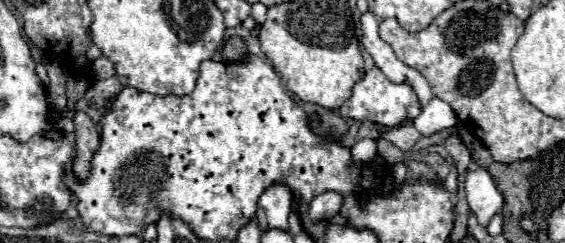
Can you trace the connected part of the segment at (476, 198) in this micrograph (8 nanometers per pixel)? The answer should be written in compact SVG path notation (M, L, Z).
M482 167L466 173L466 197L472 213L482 227L486 227L490 219L502 211L504 205L504 197L496 189L488 171Z

